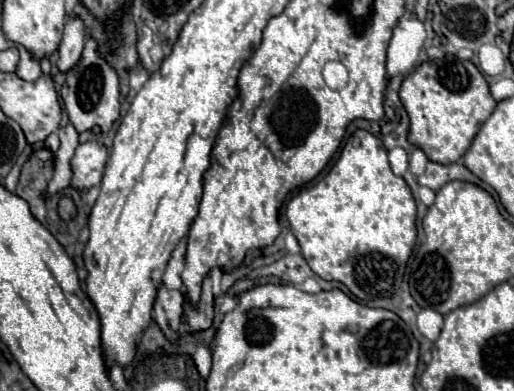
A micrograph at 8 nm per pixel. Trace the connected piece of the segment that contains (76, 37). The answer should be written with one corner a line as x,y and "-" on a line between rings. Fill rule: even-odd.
70,19
64,27
64,37
62,43
58,47
58,61
56,67
62,73
68,73
80,59
82,49
86,43
86,33
84,33
84,25
80,19

